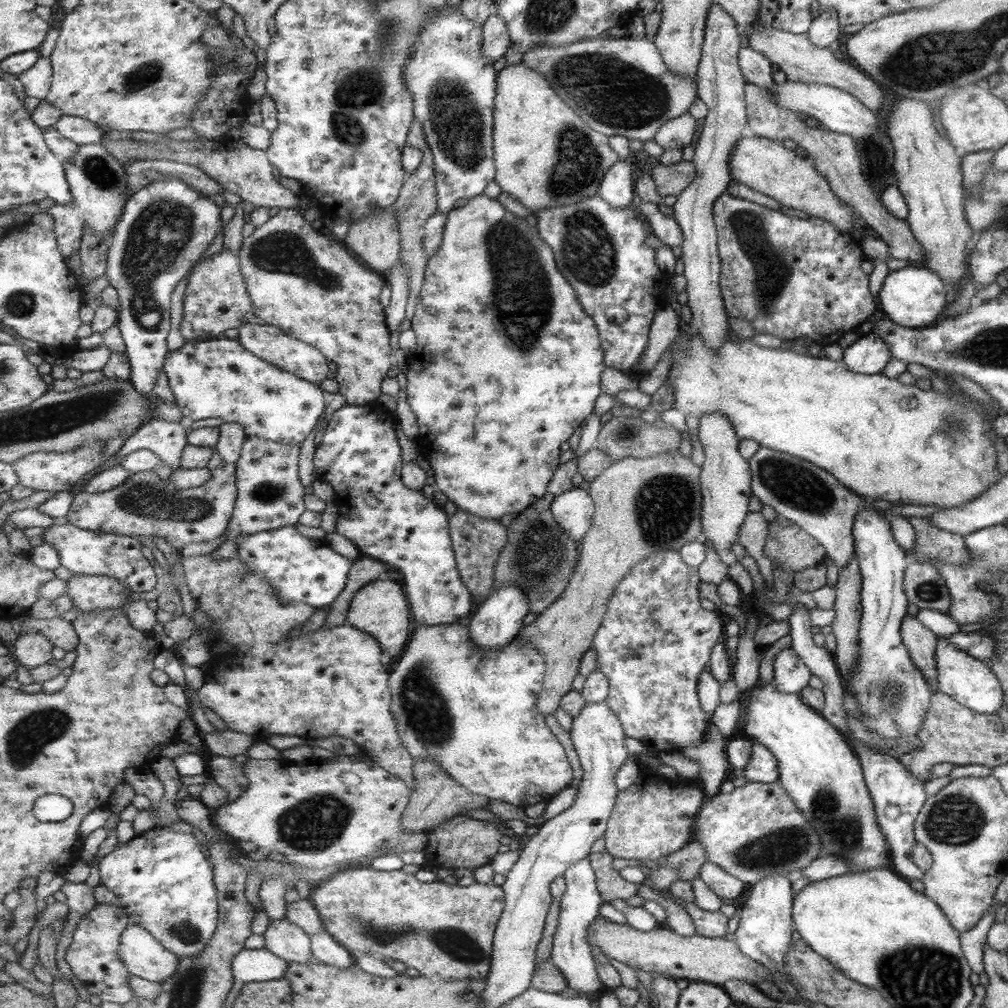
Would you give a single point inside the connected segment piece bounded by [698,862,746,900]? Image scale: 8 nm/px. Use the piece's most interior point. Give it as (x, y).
(723, 886)

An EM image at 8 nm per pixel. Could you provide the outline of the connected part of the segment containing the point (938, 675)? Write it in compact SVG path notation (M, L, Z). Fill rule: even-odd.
M936 635L935 641L935 680L936 691L950 695L955 702L962 703L969 710L979 714L996 713L1003 705L1003 693L1001 683L990 671L986 661L973 658L955 646L951 646L946 637Z

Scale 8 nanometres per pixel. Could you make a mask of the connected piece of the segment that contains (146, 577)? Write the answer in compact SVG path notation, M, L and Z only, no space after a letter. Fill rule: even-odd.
M60 522L45 529L41 535L43 542L57 548L61 564L73 575L107 575L127 583L135 592L149 592L158 585L156 566L147 557L147 551L139 538L113 533L83 530L82 527Z

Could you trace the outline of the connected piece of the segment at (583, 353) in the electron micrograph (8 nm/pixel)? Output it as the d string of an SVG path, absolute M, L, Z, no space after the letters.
M484 194L473 197L463 208L450 212L442 245L428 259L425 271L420 304L416 306L412 318L412 329L417 332L417 348L410 356L409 382L407 394L413 406L413 412L419 416L420 433L415 438L420 452L429 458L431 468L435 472L432 484L440 489L446 498L454 503L458 510L469 514L499 521L503 516L525 514L535 502L547 494L547 486L553 480L559 464L561 464L561 444L581 429L581 424L591 416L596 408L599 397L603 395L601 379L606 366L606 352L602 347L602 338L595 319L586 313L579 300L574 286L566 275L559 270L551 245L539 234L538 227L533 226L527 217L512 214L503 206L503 202L489 198Z

